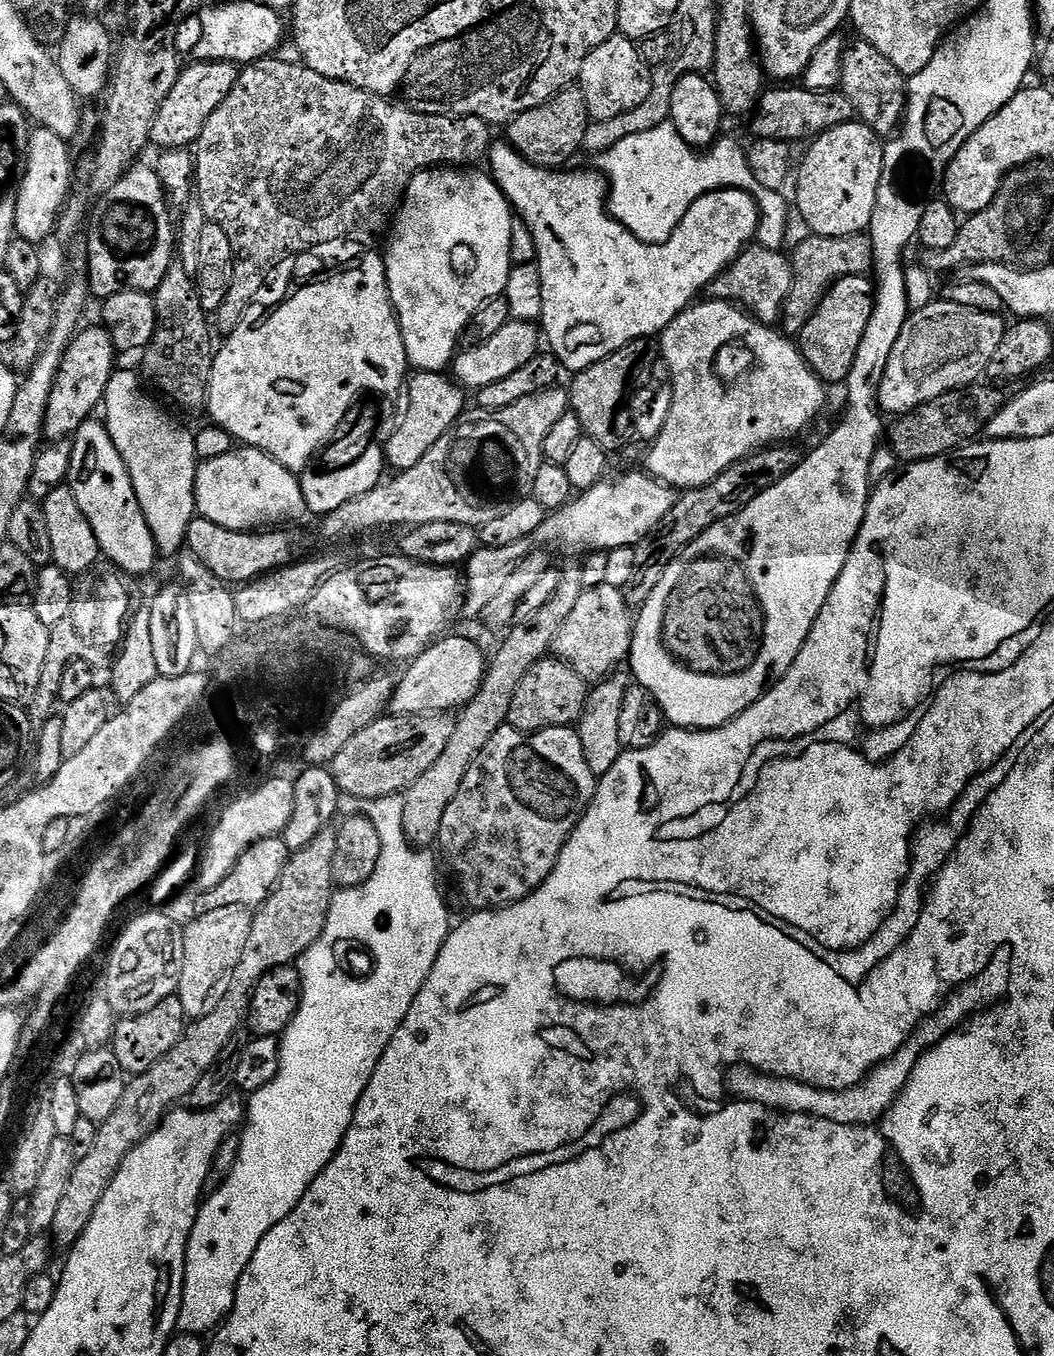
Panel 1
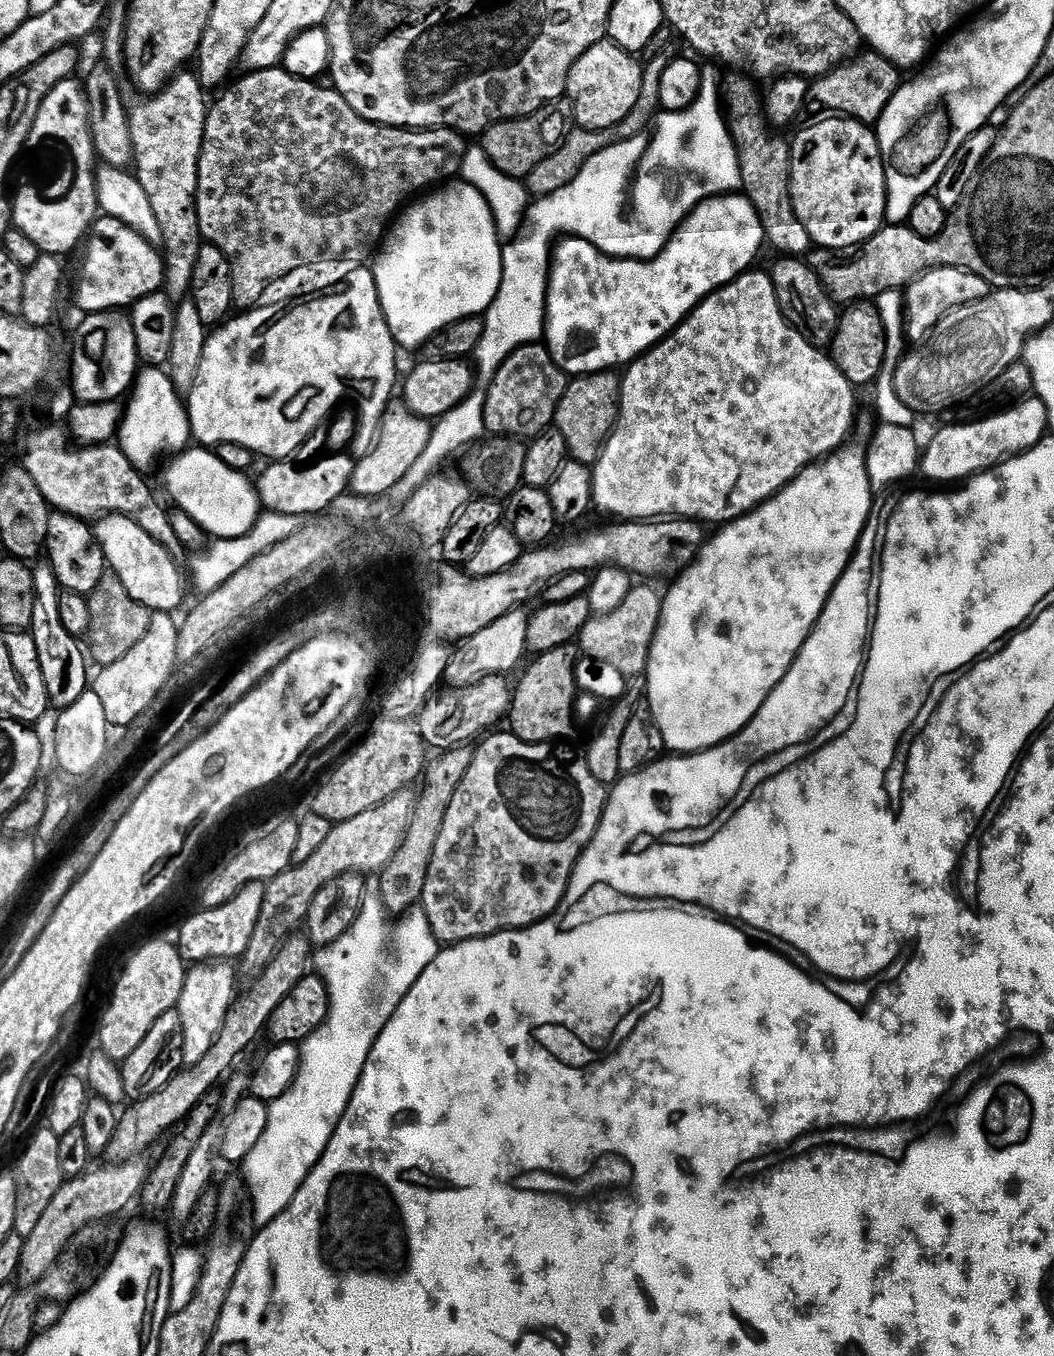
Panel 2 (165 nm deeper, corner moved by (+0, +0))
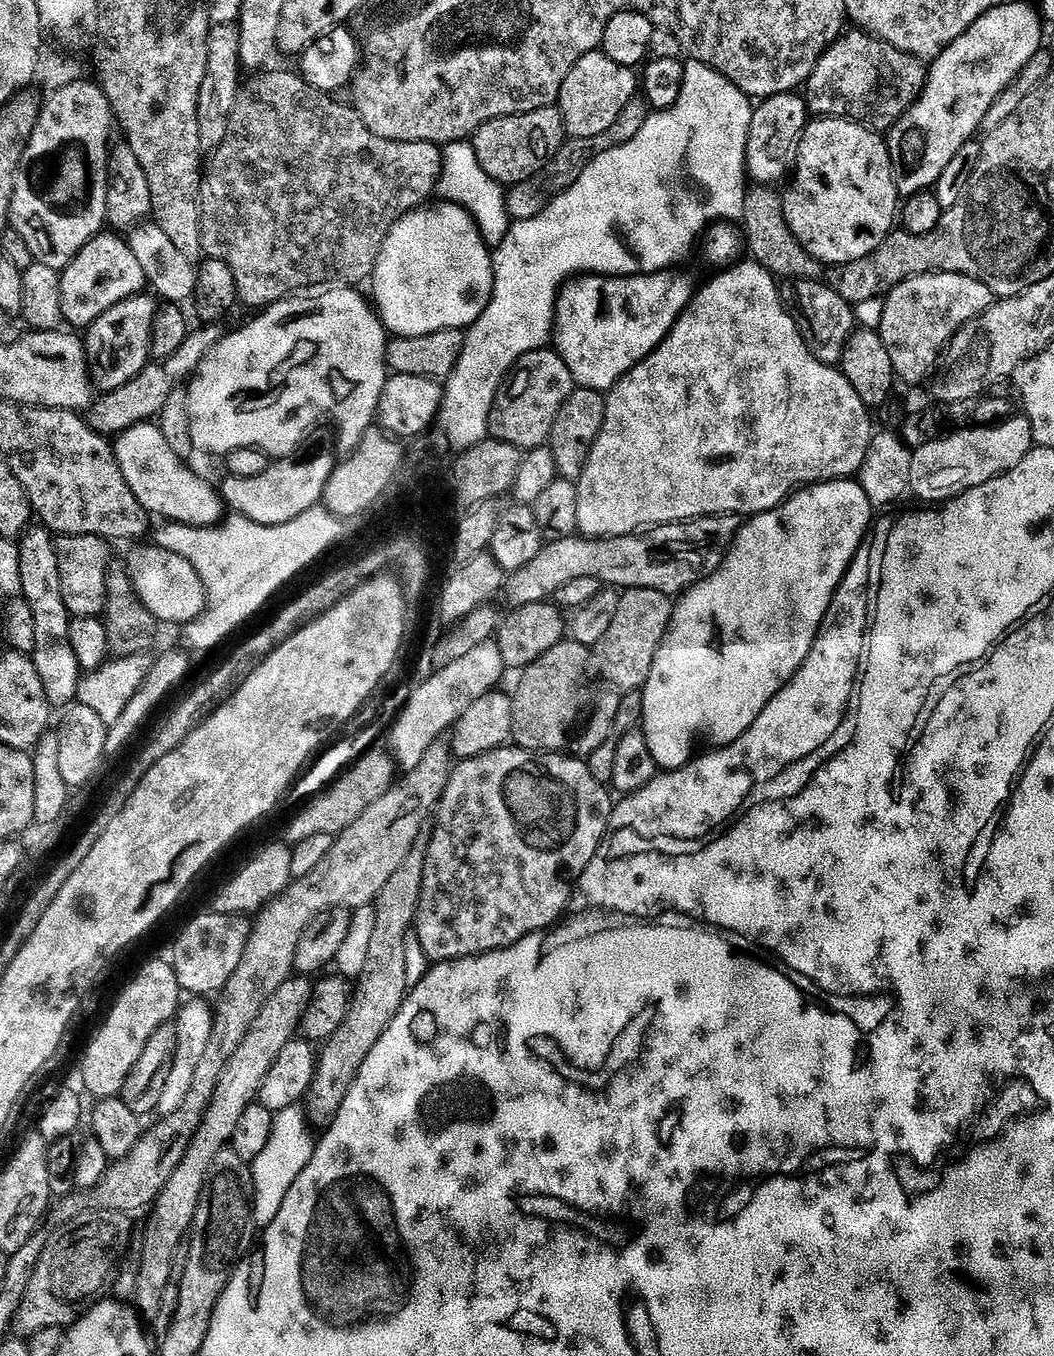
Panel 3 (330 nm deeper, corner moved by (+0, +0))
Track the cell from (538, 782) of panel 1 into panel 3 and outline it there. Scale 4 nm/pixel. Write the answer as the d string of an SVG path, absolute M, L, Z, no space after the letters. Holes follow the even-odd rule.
M505 746L469 760L460 760L452 769L452 777L446 786L444 797L440 799L434 813L434 823L431 825L431 828L433 827L432 841L429 842L428 853L424 856L424 877L419 877L418 880L420 902L416 909L414 936L420 939L420 948L429 956L429 961L461 960L467 956L481 956L487 952L497 952L503 948L514 946L522 938L532 936L535 932L551 929L565 915L563 912L567 910L568 903L573 899L574 892L564 892L564 884L556 884L556 880L560 880L560 876L556 876L556 860L560 860L560 856L552 856L552 852L556 852L556 848L560 848L560 844L564 844L564 840L568 840L568 832L572 832L572 800L568 800L568 796L564 796L564 788L556 788L556 784L552 784L552 780L550 780L550 790L540 794L528 806L528 812L526 812L528 828L518 828L520 812L516 812L516 808L510 808L510 804L502 800L500 784L504 782L504 778L508 776L508 772L512 768L518 768L526 762L526 753L528 752L524 748Z

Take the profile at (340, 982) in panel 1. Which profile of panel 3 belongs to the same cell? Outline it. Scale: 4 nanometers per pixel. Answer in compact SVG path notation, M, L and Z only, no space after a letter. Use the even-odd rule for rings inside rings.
M288 1107L275 1113L271 1140L261 1154L253 1157L251 1163L256 1186L256 1222L259 1227L267 1227L278 1216L286 1194L309 1164L316 1145L309 1132L307 1117L301 1107Z

